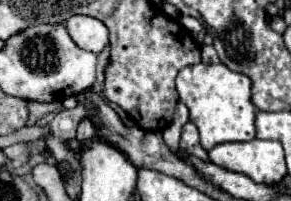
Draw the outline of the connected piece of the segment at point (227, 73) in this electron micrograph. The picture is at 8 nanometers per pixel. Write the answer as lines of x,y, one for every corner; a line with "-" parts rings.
193,64
177,74
179,100
187,104
189,118
195,122
201,134
201,146
211,150
221,142
247,142
255,138
255,114
257,108
251,102
251,78
247,74
233,72
219,64

